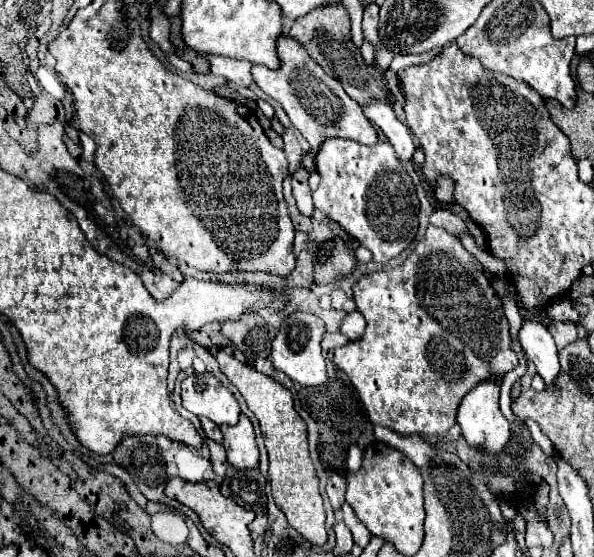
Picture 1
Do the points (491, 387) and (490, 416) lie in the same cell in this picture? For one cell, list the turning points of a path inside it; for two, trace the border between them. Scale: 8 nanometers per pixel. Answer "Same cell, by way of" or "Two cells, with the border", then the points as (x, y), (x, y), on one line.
Same cell, by way of (489, 402)

